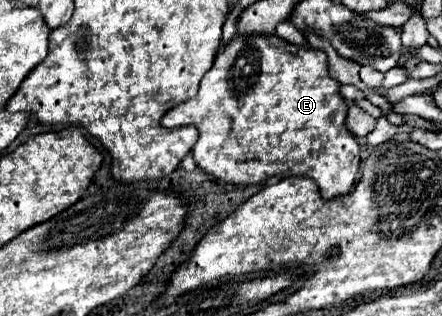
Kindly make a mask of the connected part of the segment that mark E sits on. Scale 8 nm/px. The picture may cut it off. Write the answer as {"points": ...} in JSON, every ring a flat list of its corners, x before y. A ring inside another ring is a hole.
{"points":[[271,35,271,37,235,37,225,49,221,49,217,53,213,67,201,79,201,87,199,87,197,97,185,101,185,103,179,103,171,111,167,111,165,117,161,119,161,125,167,127,167,129,175,129,175,127,181,127,181,125,197,127,199,139,197,139,197,143,193,147,193,159,195,159,197,167,201,167,205,173,213,175,215,179,221,179,221,181,233,183,233,185,257,185,257,183,265,183,269,177,277,177,277,175,279,177,287,177,287,175,309,177,309,179,313,179,319,185,319,193,327,201,327,199,333,199,333,197,349,193,353,189,353,183,355,183,355,177,357,177,357,169,359,169,359,143,345,129,345,115,347,115,347,101,339,97,339,83,335,79,331,79,329,73,327,73,327,55,323,51,319,51,319,49,295,47,295,45,287,43,287,41],[271,161,283,161,283,163,295,163,295,165,291,169,287,169,287,171,281,171,277,167,277,163,271,163]]}

